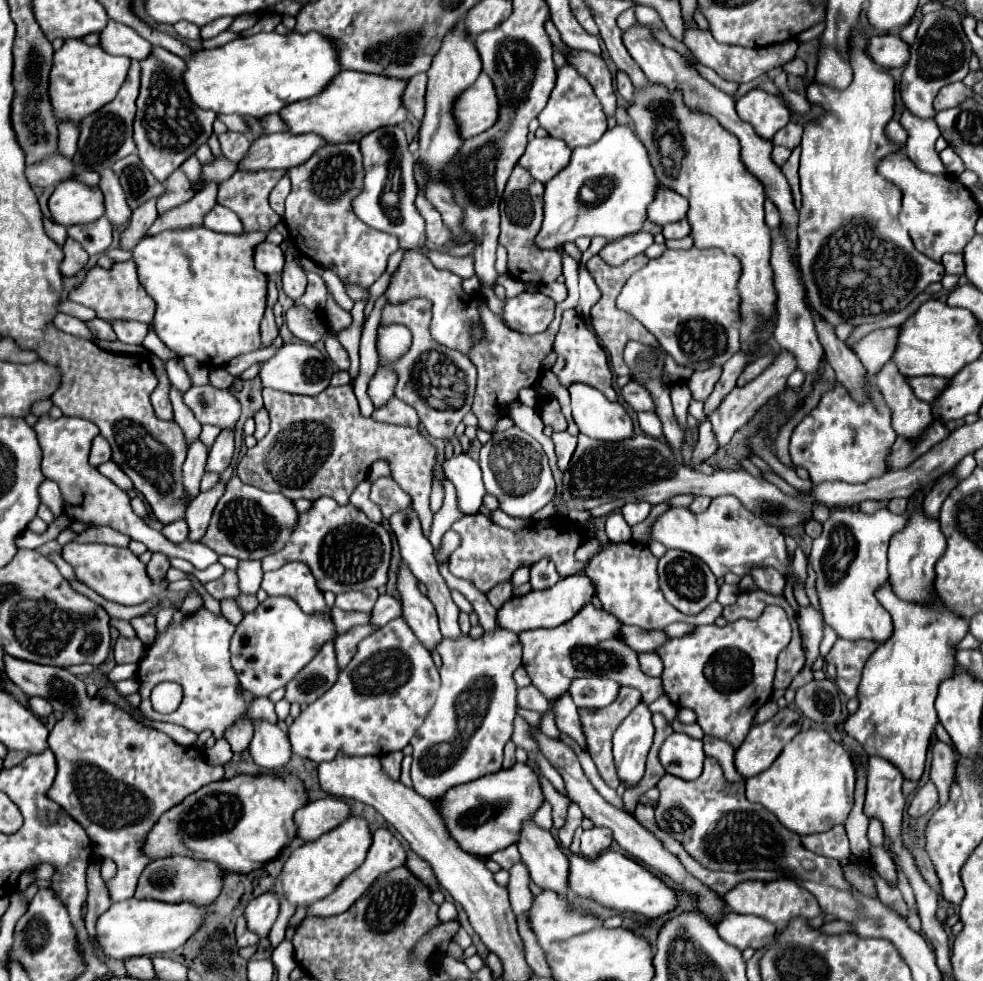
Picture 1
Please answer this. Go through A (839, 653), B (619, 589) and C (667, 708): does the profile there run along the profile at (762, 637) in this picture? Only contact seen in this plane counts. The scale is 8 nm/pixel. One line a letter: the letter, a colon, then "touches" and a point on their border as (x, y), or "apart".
A: apart
B: touches (705, 624)
C: touches (671, 700)

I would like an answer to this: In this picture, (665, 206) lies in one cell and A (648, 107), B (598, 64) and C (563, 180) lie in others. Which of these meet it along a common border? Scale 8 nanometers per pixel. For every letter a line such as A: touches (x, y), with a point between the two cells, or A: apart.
A: touches (679, 195)
B: apart
C: touches (651, 202)

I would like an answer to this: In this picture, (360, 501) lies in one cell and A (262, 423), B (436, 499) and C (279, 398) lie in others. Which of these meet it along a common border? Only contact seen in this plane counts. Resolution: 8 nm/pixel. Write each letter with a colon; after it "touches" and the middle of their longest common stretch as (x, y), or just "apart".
A: apart
B: apart
C: touches (355, 488)

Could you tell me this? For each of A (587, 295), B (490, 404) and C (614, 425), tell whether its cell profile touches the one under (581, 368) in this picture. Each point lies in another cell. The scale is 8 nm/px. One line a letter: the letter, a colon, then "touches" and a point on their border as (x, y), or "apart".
A: touches (581, 316)
B: touches (559, 325)
C: touches (595, 389)

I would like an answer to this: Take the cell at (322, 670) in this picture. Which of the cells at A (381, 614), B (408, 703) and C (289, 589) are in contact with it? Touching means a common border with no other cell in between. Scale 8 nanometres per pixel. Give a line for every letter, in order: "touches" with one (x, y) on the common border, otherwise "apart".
A: apart
B: touches (327, 690)
C: apart

